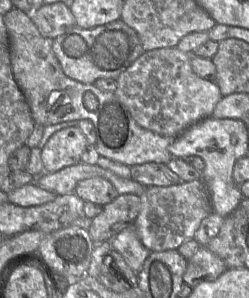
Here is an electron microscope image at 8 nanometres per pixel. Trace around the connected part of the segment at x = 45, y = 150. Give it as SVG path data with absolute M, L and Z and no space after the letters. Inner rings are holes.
M78 126L53 133L41 150L45 173L54 173L80 163L87 145L86 137Z

